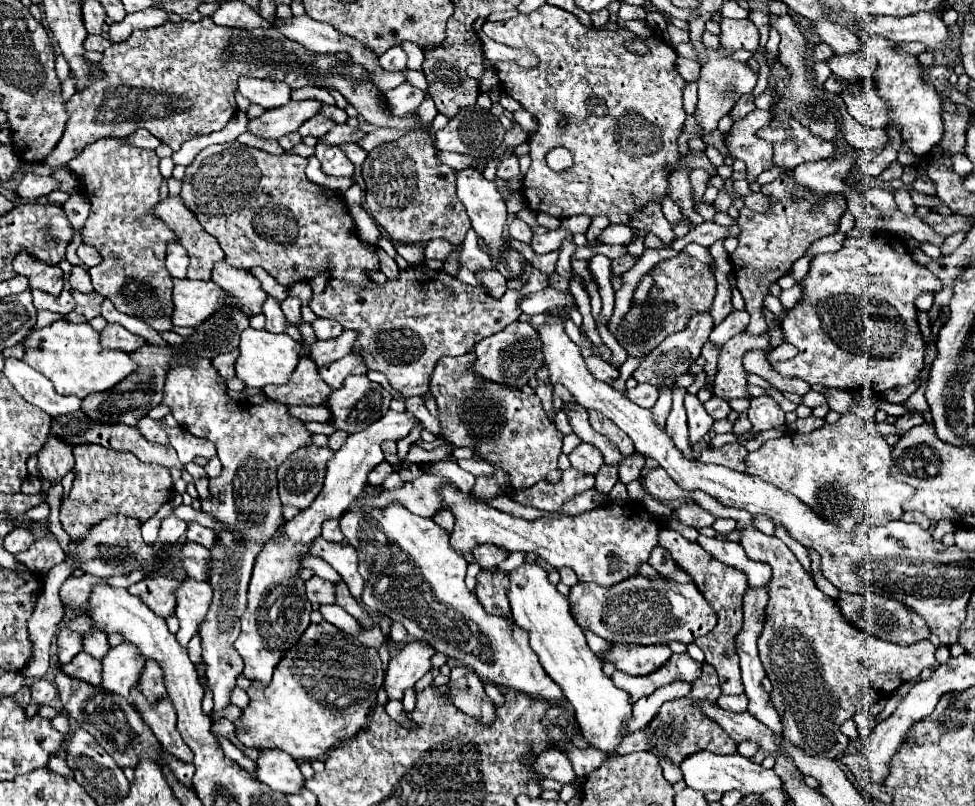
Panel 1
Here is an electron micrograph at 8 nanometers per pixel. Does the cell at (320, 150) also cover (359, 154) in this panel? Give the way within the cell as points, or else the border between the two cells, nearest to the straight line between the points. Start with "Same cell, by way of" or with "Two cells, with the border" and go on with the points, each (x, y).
Two cells, with the border (339, 146), (341, 148), (341, 151), (345, 152), (345, 155), (347, 155), (349, 161), (352, 163), (352, 166), (354, 167)

